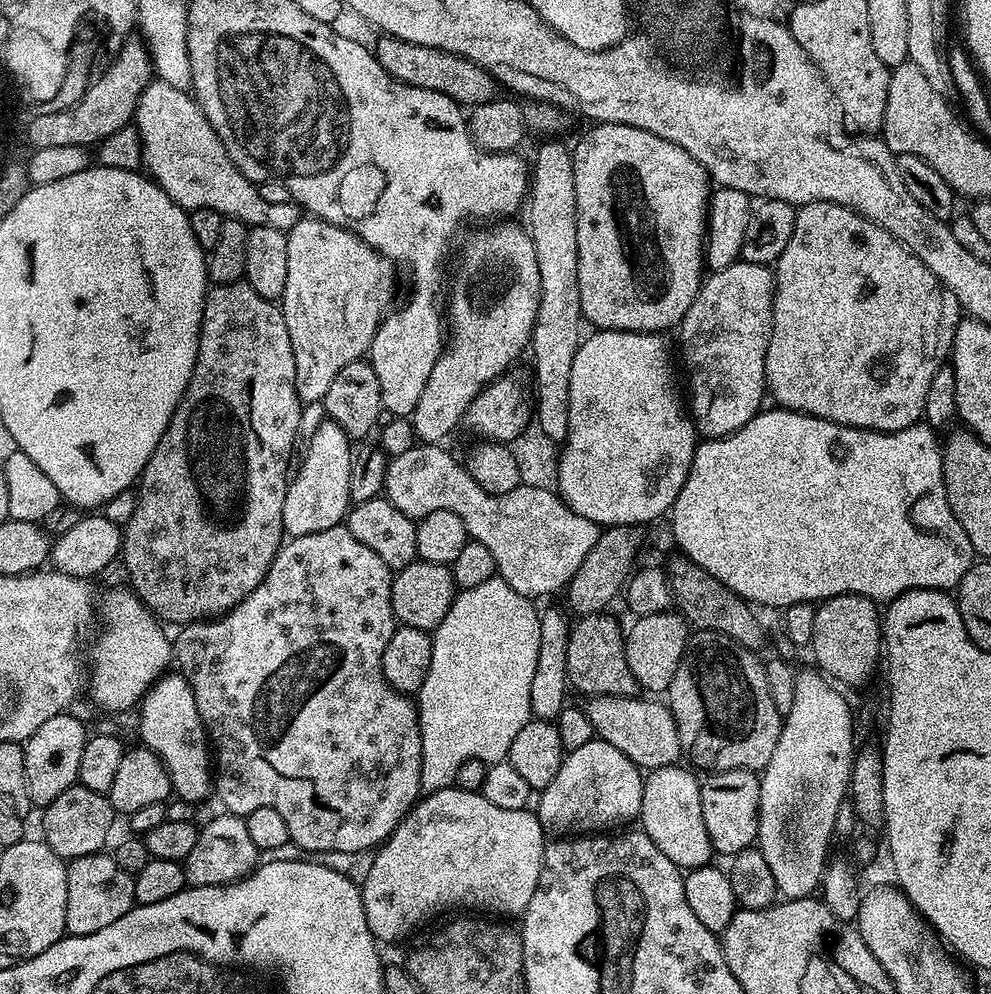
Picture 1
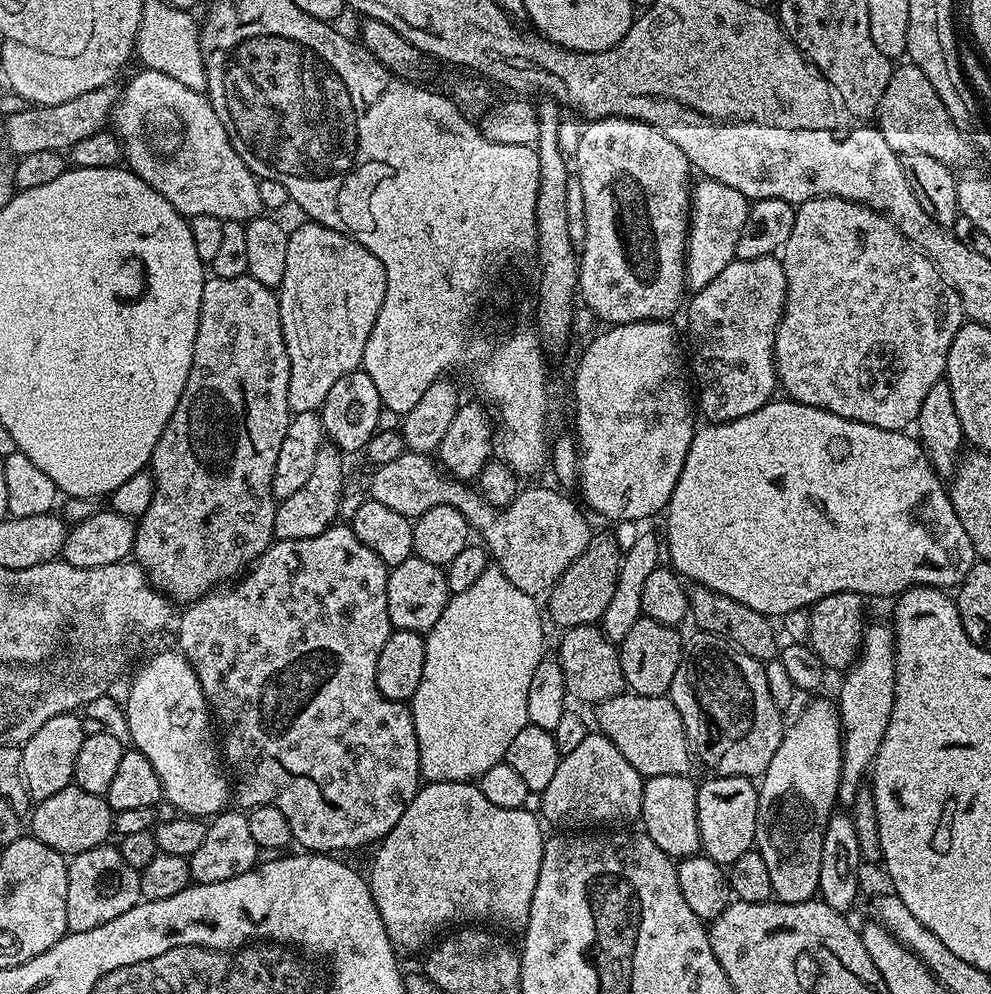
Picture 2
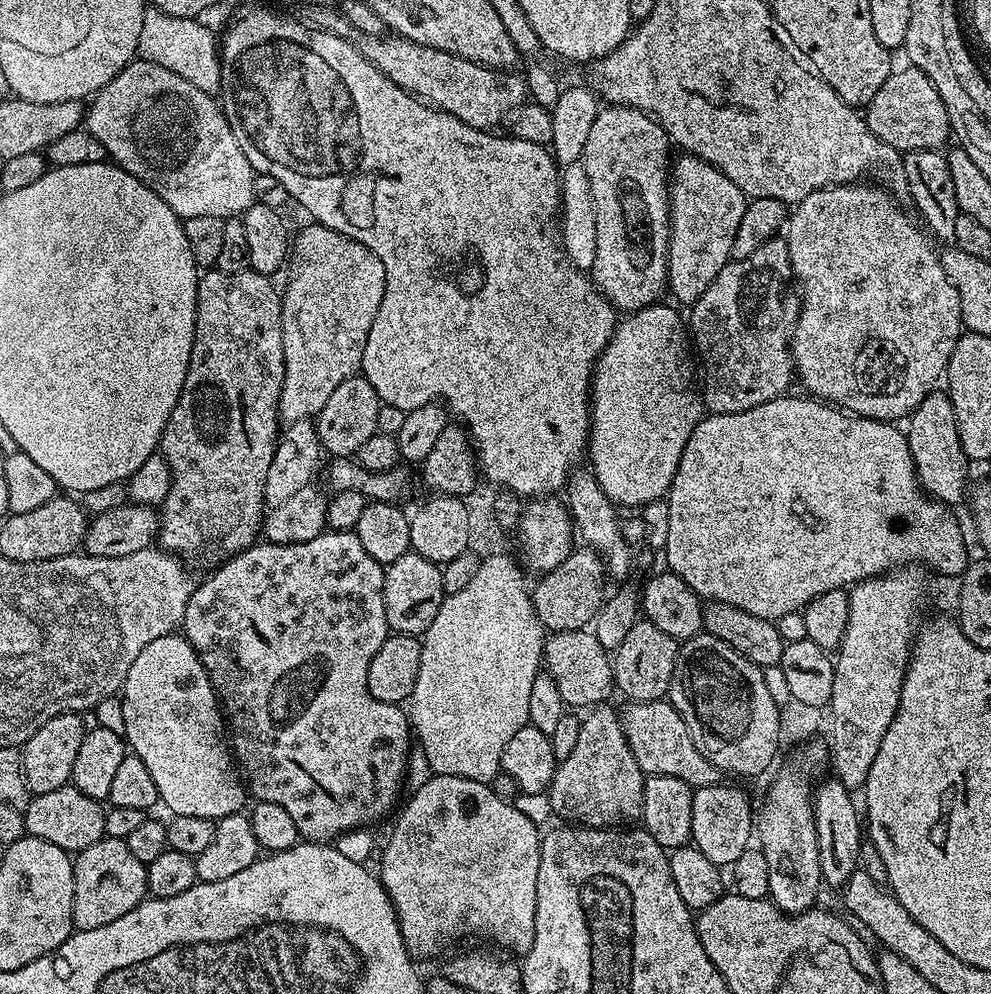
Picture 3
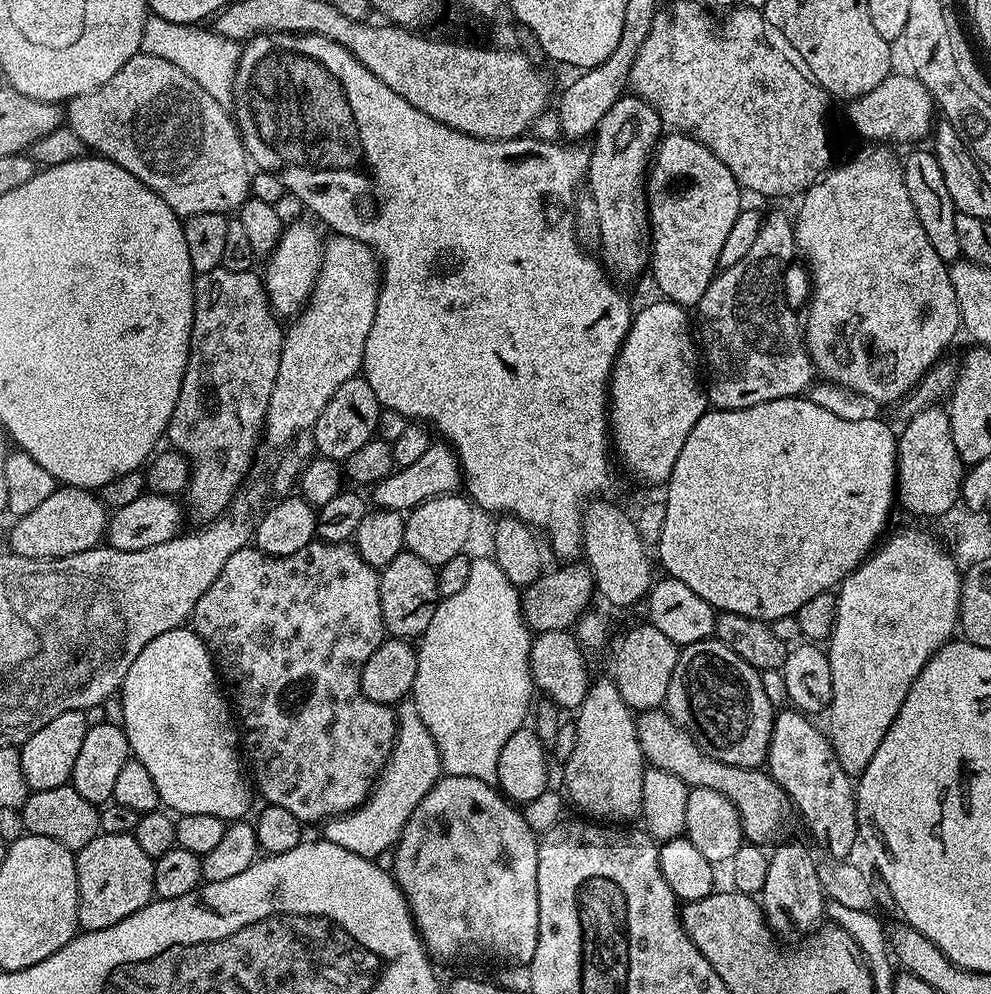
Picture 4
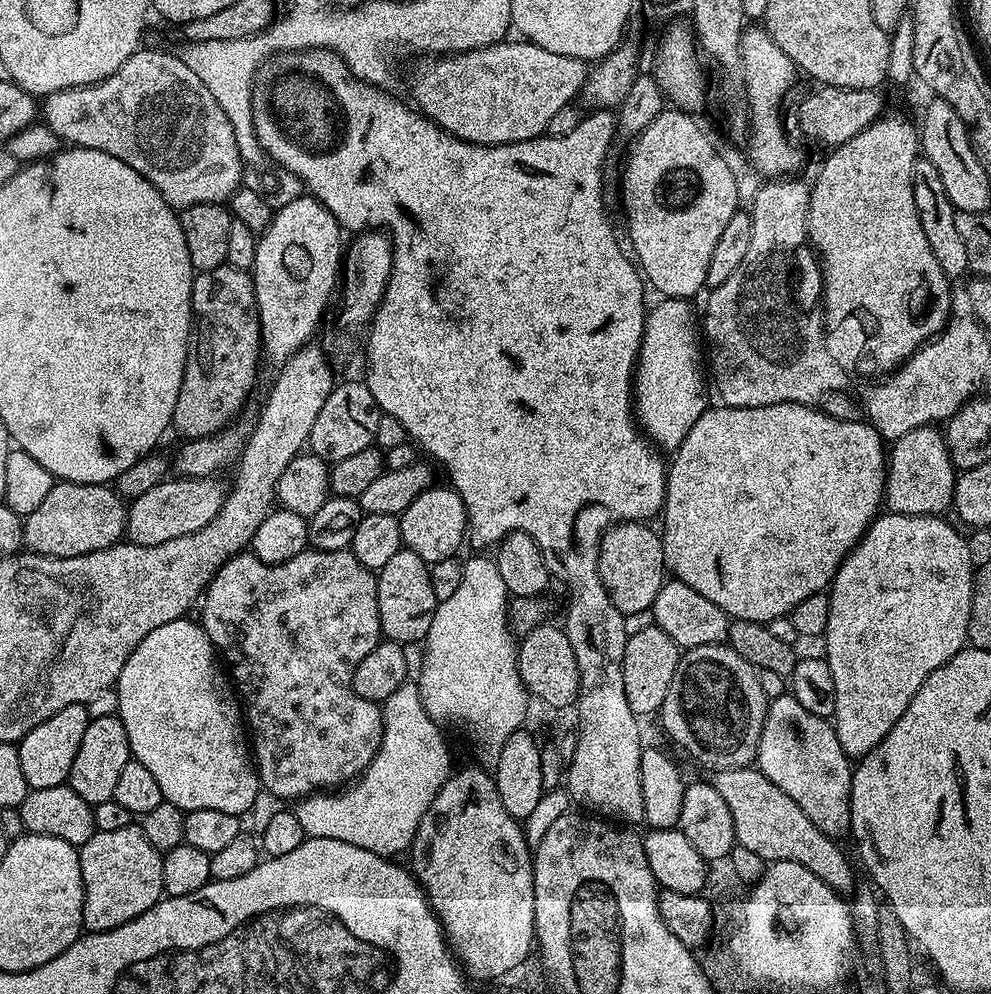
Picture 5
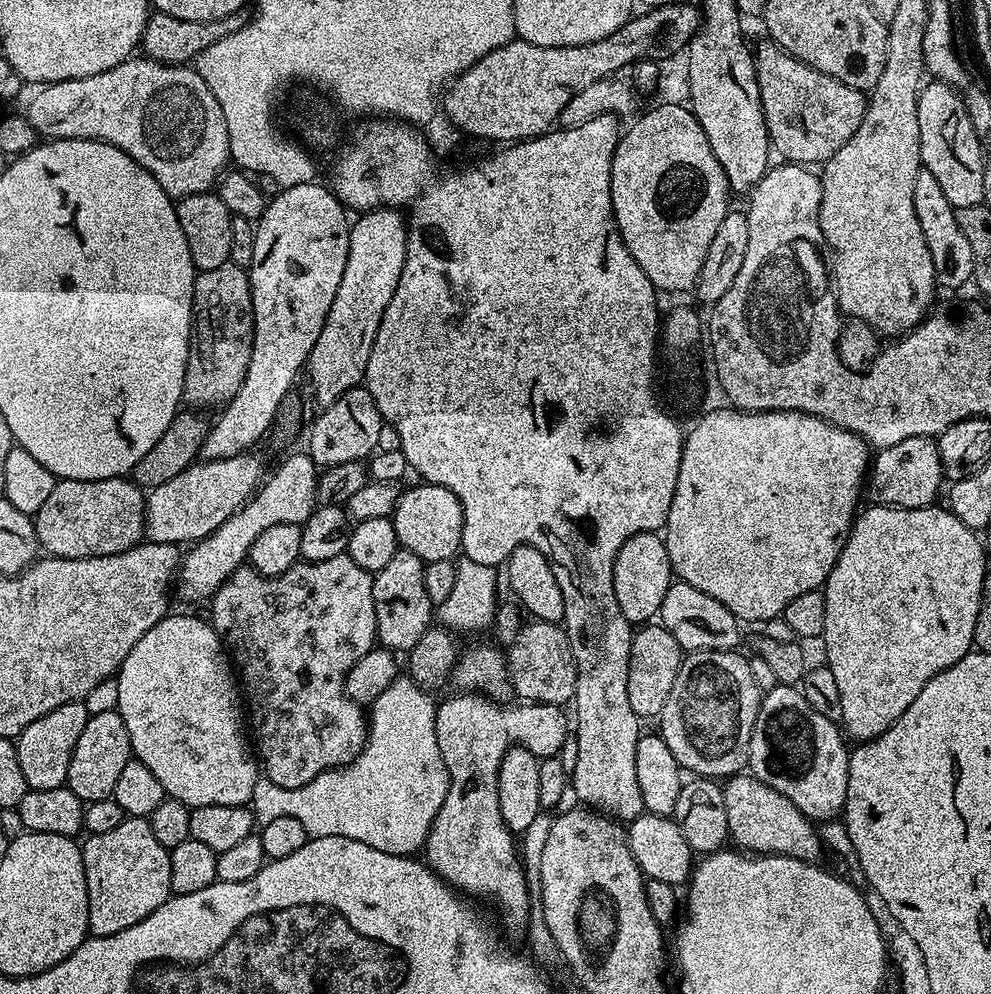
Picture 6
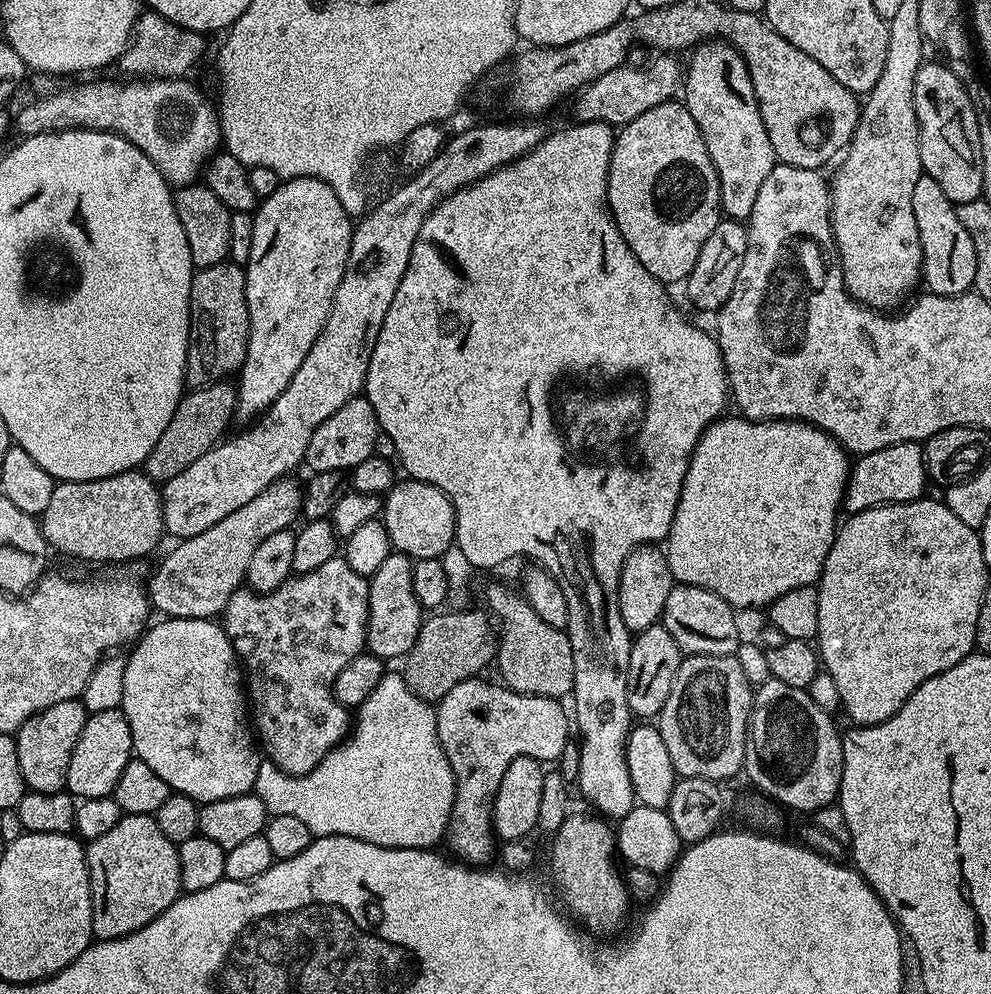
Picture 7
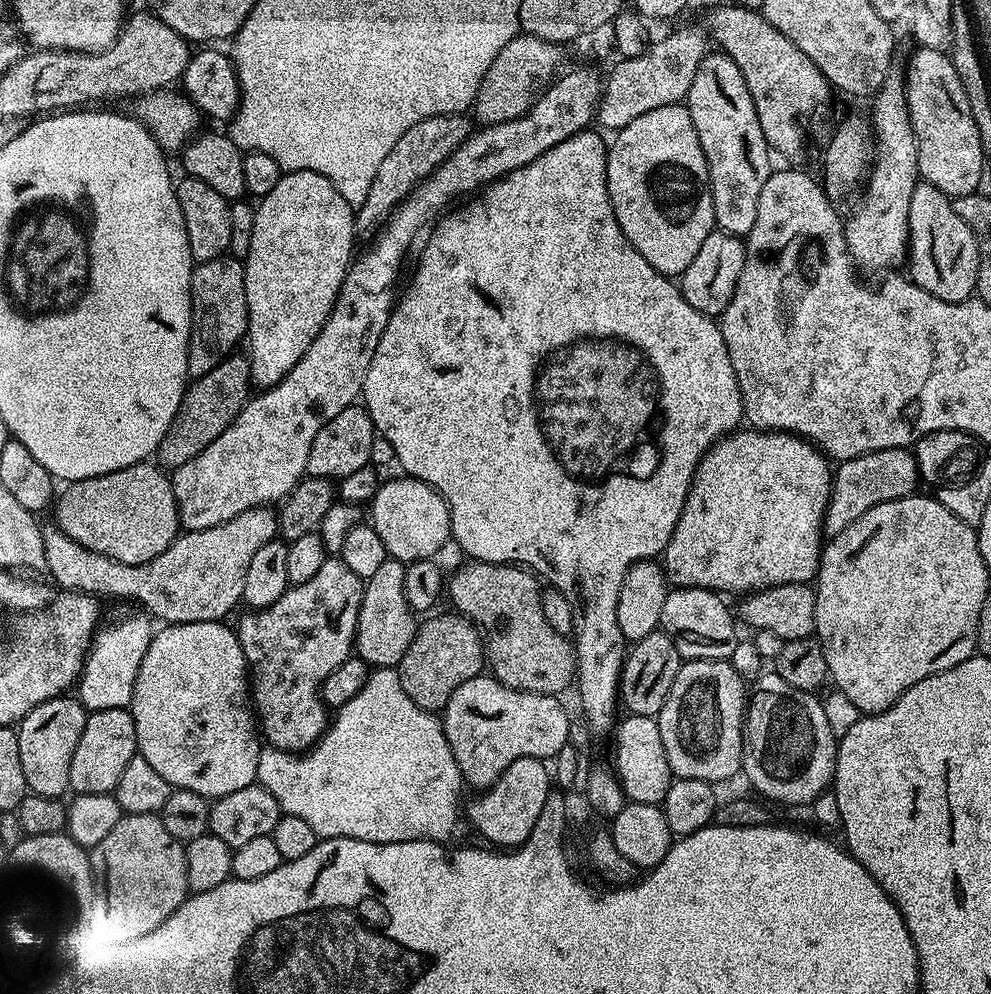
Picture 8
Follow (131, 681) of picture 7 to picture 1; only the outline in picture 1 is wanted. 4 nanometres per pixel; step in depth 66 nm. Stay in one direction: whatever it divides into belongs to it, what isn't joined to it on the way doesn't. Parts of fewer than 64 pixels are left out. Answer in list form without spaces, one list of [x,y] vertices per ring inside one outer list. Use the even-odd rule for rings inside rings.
[[[179,674],[161,676],[140,701],[139,712],[143,747],[149,748],[166,766],[173,793],[177,797],[180,795],[188,804],[196,804],[210,796],[214,788],[210,745],[186,678]]]

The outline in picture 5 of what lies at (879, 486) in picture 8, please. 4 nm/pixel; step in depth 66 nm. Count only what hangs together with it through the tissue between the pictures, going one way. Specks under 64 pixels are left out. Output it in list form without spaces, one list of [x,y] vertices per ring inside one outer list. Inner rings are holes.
[[[926,424],[918,430],[910,430],[910,434],[902,434],[902,438],[898,438],[887,453],[883,503],[886,505],[887,511],[898,514],[938,516],[947,513],[952,508],[957,475],[958,469],[952,464],[948,453],[945,433],[939,427]]]

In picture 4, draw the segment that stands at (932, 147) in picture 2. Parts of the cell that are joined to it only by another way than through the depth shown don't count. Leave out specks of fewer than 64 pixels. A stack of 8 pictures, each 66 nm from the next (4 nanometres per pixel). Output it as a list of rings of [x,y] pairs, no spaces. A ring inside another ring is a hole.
[[[890,74],[870,94],[862,94],[847,105],[848,120],[858,135],[865,136],[865,141],[912,144],[915,140],[927,141],[933,135],[938,109],[930,90],[914,75],[896,75]]]

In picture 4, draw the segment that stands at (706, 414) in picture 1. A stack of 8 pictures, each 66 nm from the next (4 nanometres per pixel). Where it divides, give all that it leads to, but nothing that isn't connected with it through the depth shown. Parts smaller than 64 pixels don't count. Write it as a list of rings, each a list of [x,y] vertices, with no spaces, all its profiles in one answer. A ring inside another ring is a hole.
[[[772,212],[764,216],[764,225],[758,230],[758,239],[754,241],[754,246],[750,246],[746,258],[742,258],[742,262],[734,262],[734,266],[717,271],[710,286],[706,286],[706,294],[702,294],[698,305],[698,340],[702,345],[703,363],[704,360],[708,363],[706,395],[713,409],[758,406],[774,398],[807,393],[814,377],[814,365],[808,353],[808,345],[804,342],[802,313],[806,304],[805,301],[803,304],[795,300],[796,288],[788,273],[796,272],[799,268],[802,268],[802,264],[798,259],[793,221],[789,213],[787,216],[784,212]]]

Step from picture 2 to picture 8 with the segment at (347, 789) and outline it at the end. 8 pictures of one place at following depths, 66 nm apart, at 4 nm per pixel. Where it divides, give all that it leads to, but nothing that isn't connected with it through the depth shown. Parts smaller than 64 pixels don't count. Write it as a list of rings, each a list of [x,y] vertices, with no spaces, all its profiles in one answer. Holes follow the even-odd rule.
[[[329,558],[322,562],[322,570],[318,570],[314,578],[289,586],[282,598],[270,606],[245,611],[240,625],[235,625],[235,634],[248,662],[250,700],[258,717],[258,728],[271,747],[280,748],[283,752],[307,753],[328,727],[330,712],[322,702],[320,687],[333,670],[338,670],[338,666],[353,655],[363,593],[364,581],[360,576],[338,558]]]

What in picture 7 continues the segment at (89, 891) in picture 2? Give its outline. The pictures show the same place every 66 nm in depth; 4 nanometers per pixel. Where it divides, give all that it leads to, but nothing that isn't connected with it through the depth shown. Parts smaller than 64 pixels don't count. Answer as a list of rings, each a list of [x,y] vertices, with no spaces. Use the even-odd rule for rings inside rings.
[[[121,815],[118,826],[113,826],[102,838],[87,845],[88,877],[92,887],[92,935],[97,941],[116,940],[144,928],[158,918],[182,894],[178,846],[158,830],[155,815]]]

